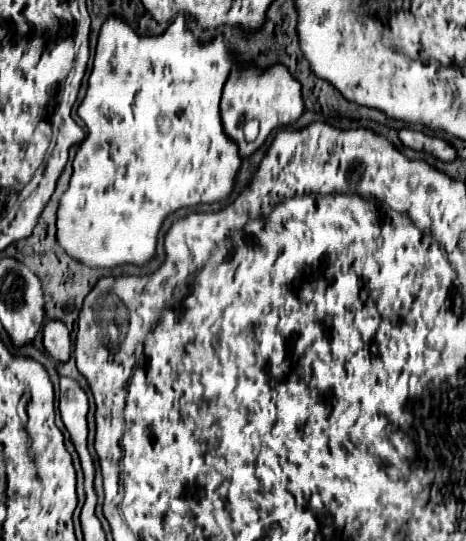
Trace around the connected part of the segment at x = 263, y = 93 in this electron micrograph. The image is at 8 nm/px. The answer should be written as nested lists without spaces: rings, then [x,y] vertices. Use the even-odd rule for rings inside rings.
[[[274,65],[266,71],[260,71],[256,67],[248,67],[248,69],[240,71],[236,67],[236,69],[232,69],[232,73],[224,85],[224,91],[222,91],[222,101],[220,101],[222,127],[224,127],[224,133],[232,141],[236,141],[236,145],[240,147],[242,159],[250,157],[274,129],[294,123],[302,113],[304,113],[304,101],[302,101],[300,83],[288,73],[288,69],[284,65]],[[250,119],[260,121],[260,133],[258,133],[256,141],[246,143],[242,129],[244,129],[244,123]]]

